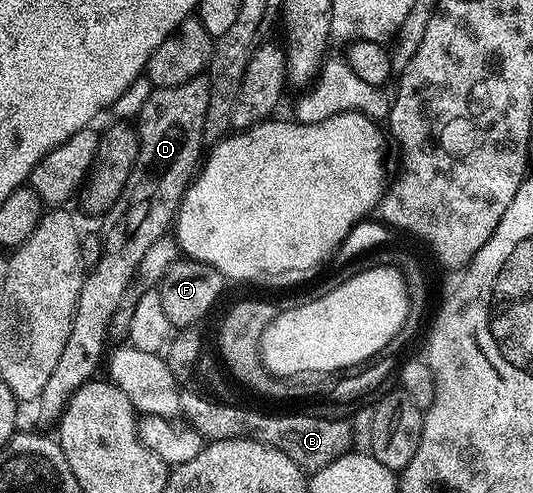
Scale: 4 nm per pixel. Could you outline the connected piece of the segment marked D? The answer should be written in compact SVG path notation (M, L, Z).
M199 75L179 86L154 88L148 95L148 103L144 103L139 111L136 128L140 151L136 155L136 167L132 167L132 175L128 175L128 183L124 183L124 191L120 191L114 206L104 214L106 222L100 228L100 263L96 263L82 278L80 299L76 303L68 343L64 343L60 363L56 363L40 398L44 412L61 414L76 390L97 374L94 372L101 361L103 364L110 324L130 284L135 284L140 261L156 239L167 236L178 216L178 205L199 168L204 153L202 132L209 98L209 76Z

